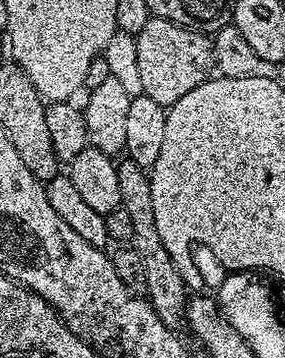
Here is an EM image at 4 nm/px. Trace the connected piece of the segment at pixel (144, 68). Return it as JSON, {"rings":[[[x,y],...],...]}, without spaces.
{"rings":[[[151,17],[146,23],[146,27],[142,27],[142,31],[135,34],[135,38],[138,47],[138,68],[142,78],[142,94],[154,99],[154,103],[165,107],[178,103],[178,99],[182,99],[182,95],[194,91],[194,87],[198,87],[203,81],[207,81],[213,76],[216,60],[214,59],[212,37],[209,34],[187,29],[161,17]]]}

